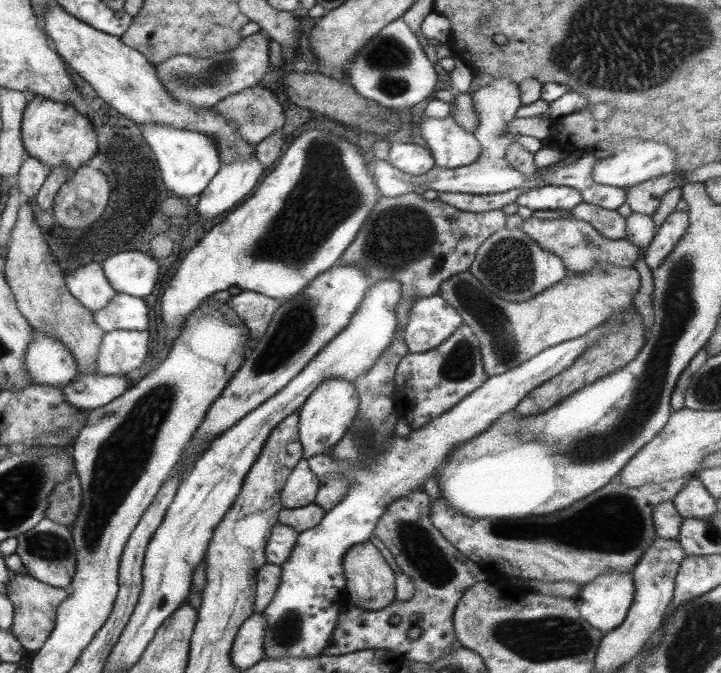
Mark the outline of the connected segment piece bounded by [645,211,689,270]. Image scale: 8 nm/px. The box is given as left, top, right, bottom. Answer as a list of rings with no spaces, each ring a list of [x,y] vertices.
[[[685,211],[672,212],[656,230],[653,240],[649,241],[649,246],[645,249],[645,264],[650,270],[656,269],[671,254],[671,250],[689,226],[688,218]]]

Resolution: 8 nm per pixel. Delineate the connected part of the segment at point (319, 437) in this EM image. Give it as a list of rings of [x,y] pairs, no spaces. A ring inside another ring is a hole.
[[[328,378],[322,382],[305,400],[298,410],[298,439],[301,458],[307,460],[335,446],[357,416],[359,397],[355,387],[340,378]]]

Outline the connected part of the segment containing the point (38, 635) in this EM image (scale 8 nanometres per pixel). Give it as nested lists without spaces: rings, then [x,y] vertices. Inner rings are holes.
[[[10,573],[5,590],[6,598],[12,602],[14,608],[12,623],[8,629],[25,650],[37,652],[51,634],[57,607],[68,597],[69,590],[53,588],[26,573]]]

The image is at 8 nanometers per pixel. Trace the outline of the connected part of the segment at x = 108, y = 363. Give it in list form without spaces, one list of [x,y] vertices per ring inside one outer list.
[[[110,330],[104,333],[95,359],[95,374],[115,376],[139,368],[147,356],[147,332]]]

